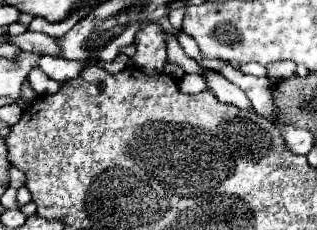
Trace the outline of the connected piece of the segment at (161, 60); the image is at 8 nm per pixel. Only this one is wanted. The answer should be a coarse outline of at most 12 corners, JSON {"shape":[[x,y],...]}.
{"shape":[[159,24],[135,36],[133,62],[147,74],[163,72],[167,32]]}

